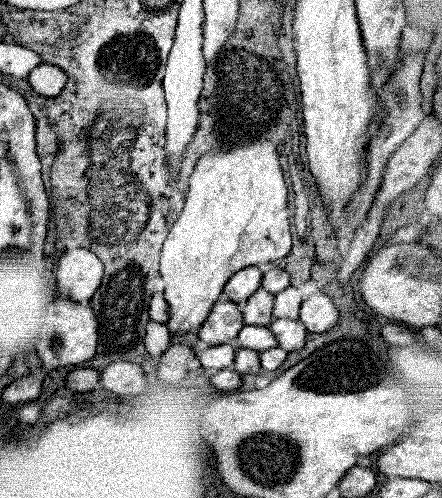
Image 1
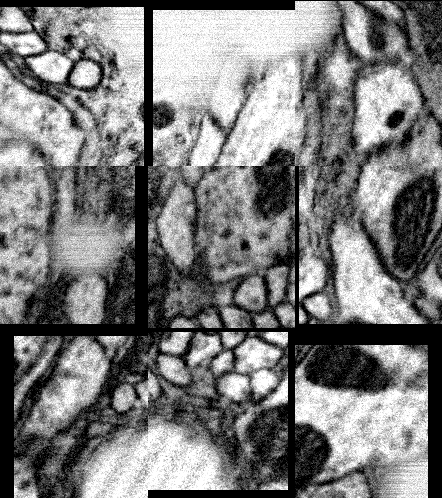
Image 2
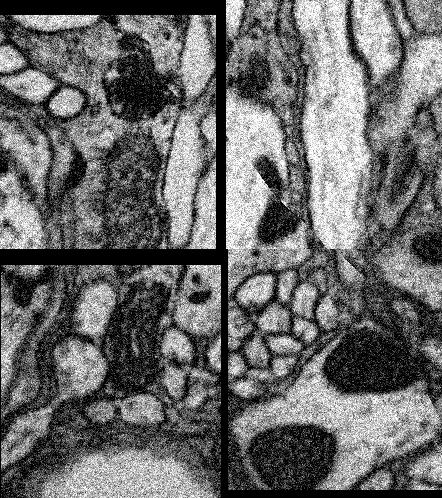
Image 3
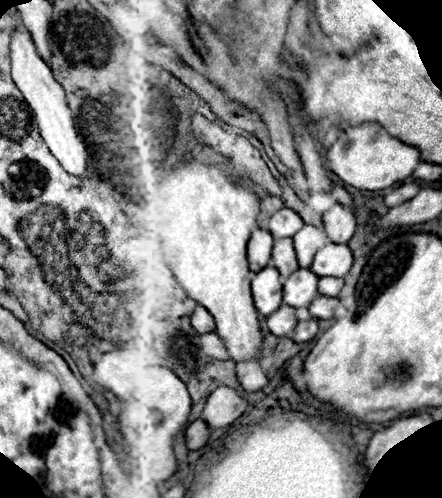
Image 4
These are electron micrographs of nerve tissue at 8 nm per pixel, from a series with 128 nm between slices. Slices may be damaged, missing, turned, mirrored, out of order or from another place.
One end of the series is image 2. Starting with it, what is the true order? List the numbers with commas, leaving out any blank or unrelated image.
2, 3, 1, 4

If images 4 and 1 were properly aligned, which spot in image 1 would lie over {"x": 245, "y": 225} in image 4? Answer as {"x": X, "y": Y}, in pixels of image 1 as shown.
{"x": 248, "y": 254}

